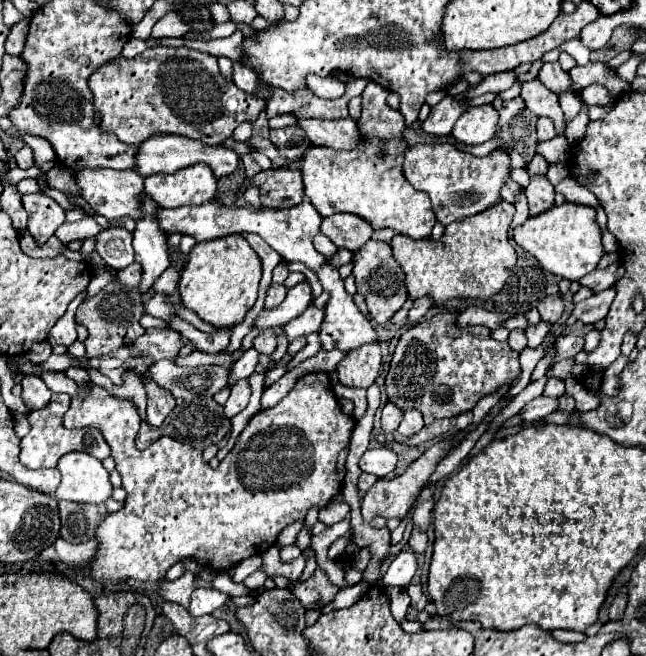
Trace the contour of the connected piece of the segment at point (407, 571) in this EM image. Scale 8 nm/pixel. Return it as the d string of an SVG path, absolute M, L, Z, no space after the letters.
M401 551L389 565L385 577L383 577L383 583L385 587L387 585L395 585L395 587L409 587L411 585L411 579L415 575L415 569L417 569L417 561L415 561L415 555L411 551Z

